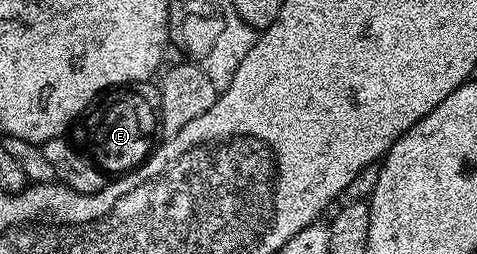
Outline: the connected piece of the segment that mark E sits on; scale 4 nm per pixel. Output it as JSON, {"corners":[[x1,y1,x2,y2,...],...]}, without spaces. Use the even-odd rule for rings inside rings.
{"corners":[[145,81,111,88,88,108,83,123,92,162,105,173,127,173,139,167,152,154,157,142,156,131,158,135,161,126,159,86]]}

